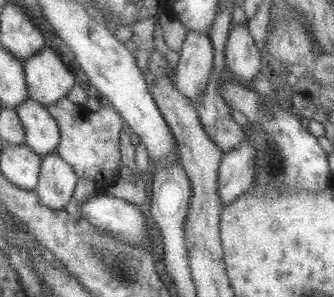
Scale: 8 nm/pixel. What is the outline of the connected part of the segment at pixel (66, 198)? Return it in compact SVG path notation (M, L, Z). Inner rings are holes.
M53 151L42 159L40 183L35 191L43 204L54 209L65 209L71 200L75 200L80 177L73 165L69 164L58 151Z

